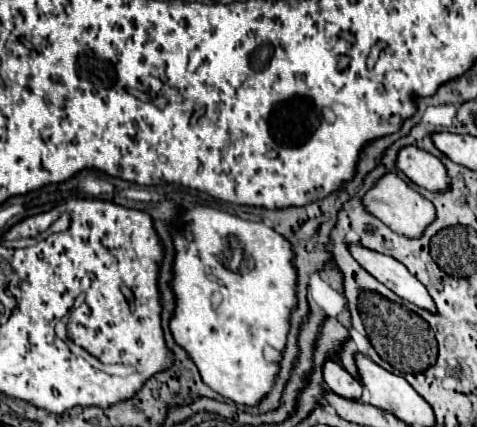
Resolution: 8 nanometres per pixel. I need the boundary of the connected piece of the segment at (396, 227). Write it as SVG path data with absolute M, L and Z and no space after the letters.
M386 171L384 175L380 175L376 179L376 183L366 191L366 195L362 197L362 203L366 207L368 213L372 213L374 217L378 217L384 225L388 225L392 231L406 235L406 237L420 237L420 233L424 231L424 227L432 221L434 217L434 205L424 199L420 193L416 193L414 189L410 189L396 173Z

